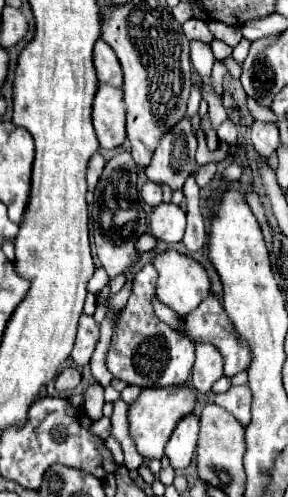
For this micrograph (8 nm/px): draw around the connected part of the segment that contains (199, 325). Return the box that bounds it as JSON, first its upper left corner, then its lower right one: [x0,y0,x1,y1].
[182,292,250,378]

